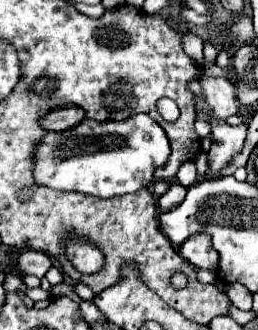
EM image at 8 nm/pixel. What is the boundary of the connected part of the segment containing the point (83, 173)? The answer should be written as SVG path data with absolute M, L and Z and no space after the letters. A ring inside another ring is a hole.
M135 114L121 122L85 118L71 130L45 132L35 156L35 184L99 198L137 192L153 182L155 170L167 164L169 152L167 134L149 114Z

